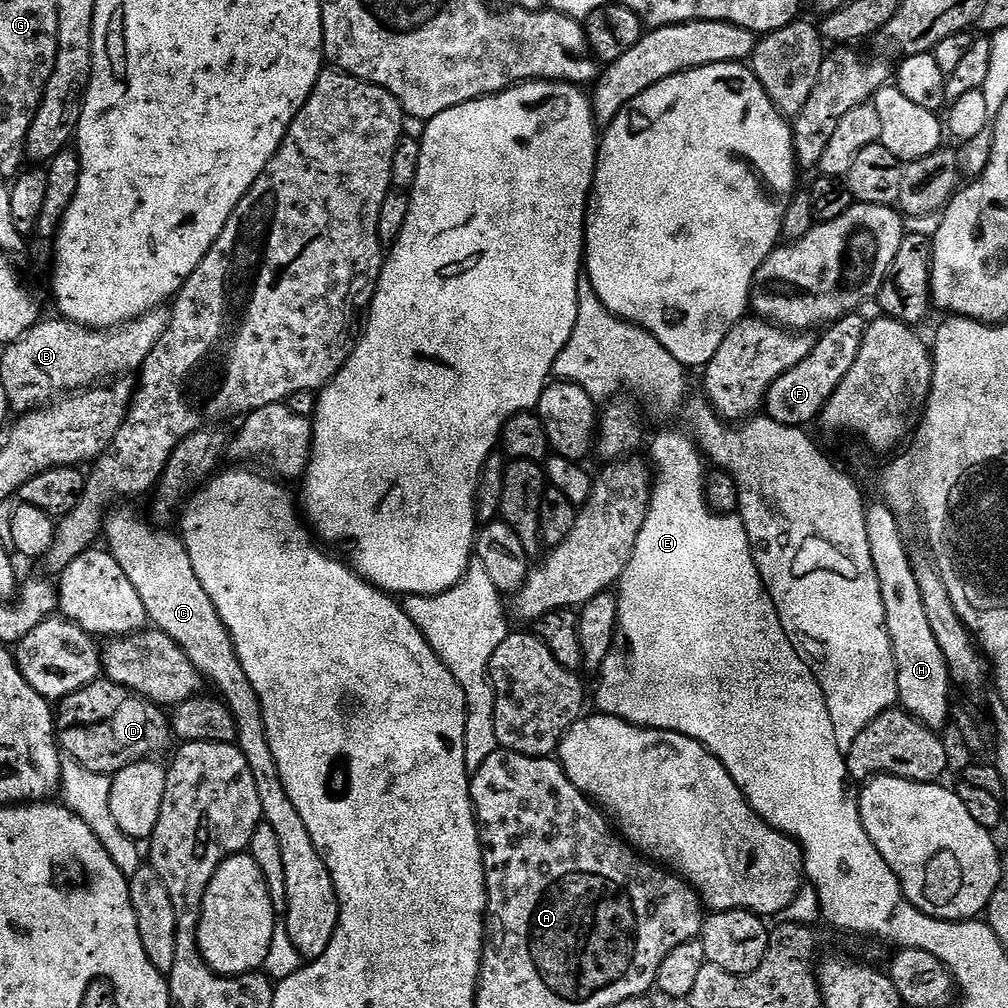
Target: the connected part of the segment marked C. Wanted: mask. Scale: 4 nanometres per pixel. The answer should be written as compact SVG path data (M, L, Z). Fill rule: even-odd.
M128 506L117 507L107 517L102 533L103 539L108 539L107 551L112 553L118 566L122 566L134 590L138 590L138 598L142 598L142 606L146 606L149 621L159 631L174 638L174 642L190 658L190 662L194 662L205 681L217 688L215 691L230 714L234 714L234 722L238 726L235 745L242 750L242 754L246 754L246 762L250 762L254 783L258 786L258 798L262 801L263 823L274 829L278 846L282 850L288 907L282 919L286 922L290 941L294 942L298 954L308 962L317 960L326 954L330 938L334 938L340 917L340 903L330 878L330 870L326 870L326 862L318 854L310 838L310 830L306 830L306 822L302 822L298 810L294 810L294 802L290 802L290 794L286 794L286 786L282 786L278 762L274 762L274 750L270 750L258 694L254 686L250 686L246 670L242 670L232 636L226 630L218 610L214 610L210 594L202 590L202 582L198 582L198 574L194 574L194 566L190 563L190 554L183 539L175 531L167 532L164 529L167 527L147 524L140 520L134 509L124 507Z

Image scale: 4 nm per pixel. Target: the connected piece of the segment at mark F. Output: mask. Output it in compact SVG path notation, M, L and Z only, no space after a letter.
M860 314L844 316L836 323L827 325L822 332L824 337L821 335L817 339L816 345L812 347L812 353L802 362L798 362L798 366L794 366L794 370L786 370L786 374L782 374L782 378L778 378L770 386L763 406L766 415L774 422L782 422L786 426L794 426L795 428L808 426L811 420L815 421L828 404L834 390L838 390L842 378L846 378L846 374L850 374L850 366L854 366L854 358L858 358L858 350L862 346L865 327L866 320L863 320Z

